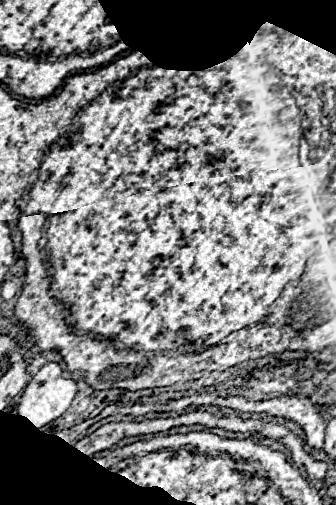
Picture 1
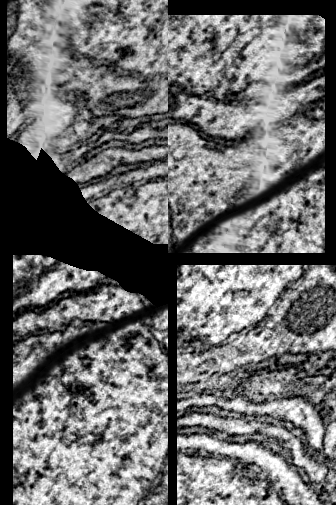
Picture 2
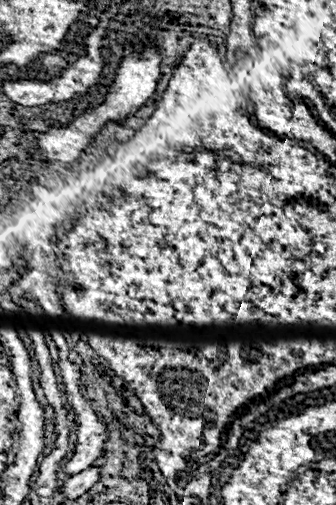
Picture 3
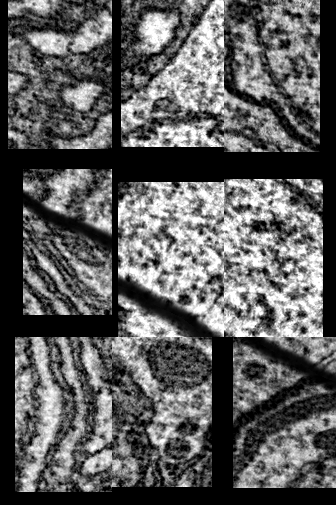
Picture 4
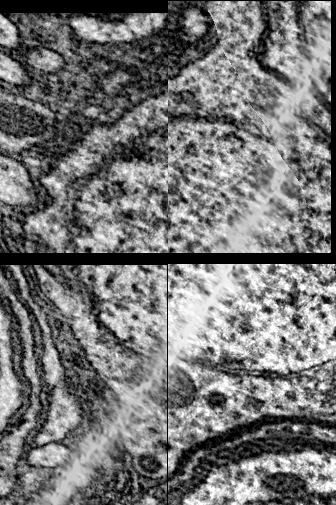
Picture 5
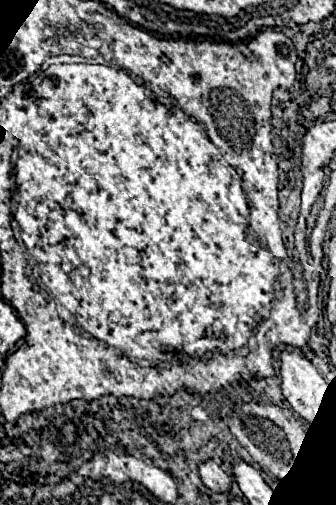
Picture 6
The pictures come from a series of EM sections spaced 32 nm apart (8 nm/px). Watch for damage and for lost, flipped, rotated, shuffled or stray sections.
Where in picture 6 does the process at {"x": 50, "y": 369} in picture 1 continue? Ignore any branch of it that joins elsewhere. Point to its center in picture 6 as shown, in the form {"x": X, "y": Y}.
{"x": 303, "y": 387}

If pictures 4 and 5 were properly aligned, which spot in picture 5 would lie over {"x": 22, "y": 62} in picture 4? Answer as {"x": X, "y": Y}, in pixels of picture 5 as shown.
{"x": 59, "y": 41}

